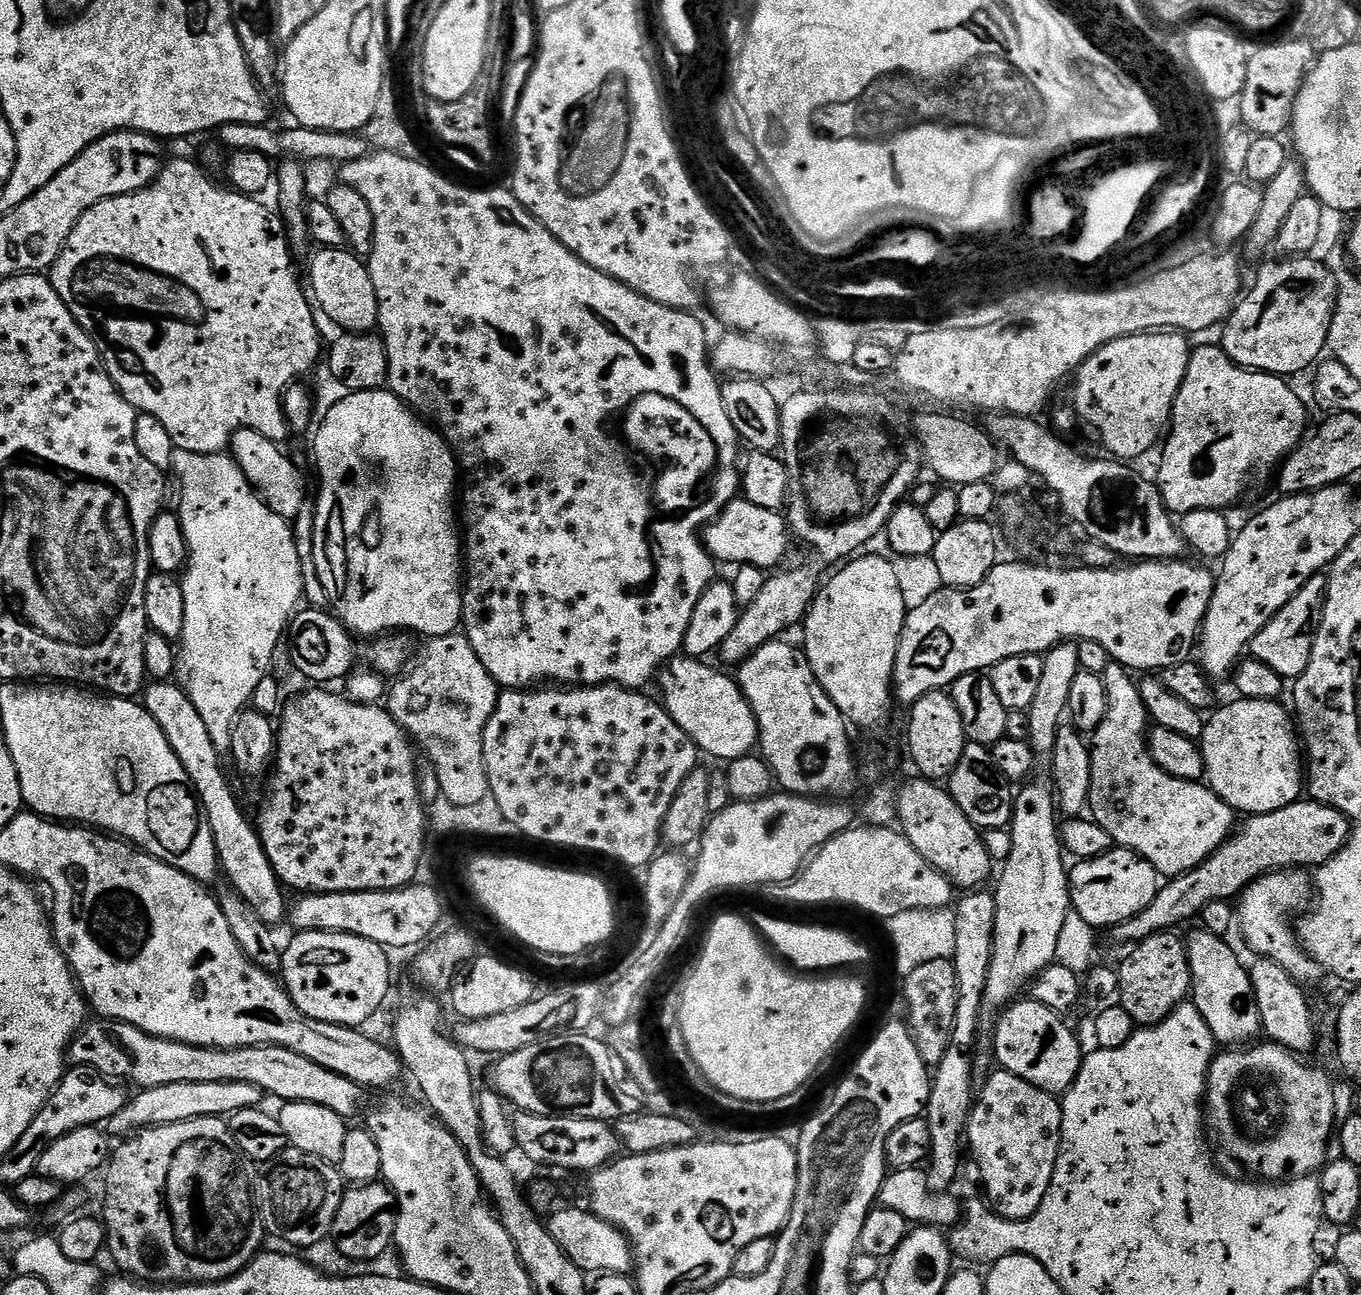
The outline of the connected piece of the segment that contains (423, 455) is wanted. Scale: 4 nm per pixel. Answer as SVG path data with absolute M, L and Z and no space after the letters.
M381 390L378 392L353 392L345 395L345 400L340 400L324 416L324 421L320 424L320 429L316 432L316 468L320 471L320 501L314 504L316 510L316 531L312 534L313 558L317 564L317 576L322 580L326 588L326 594L331 600L331 607L341 624L352 633L353 637L372 636L380 638L385 634L396 634L399 628L405 628L408 632L421 632L421 637L431 638L434 636L451 636L461 627L464 619L464 590L462 587L462 532L458 527L458 508L452 505L452 499L458 496L458 465L456 457L448 443L431 423L425 422L417 416L408 405L404 404L391 390Z

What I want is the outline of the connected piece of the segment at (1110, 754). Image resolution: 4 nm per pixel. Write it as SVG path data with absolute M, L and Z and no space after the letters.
M1110 662L1102 674L1102 679L1106 686L1106 702L1108 705L1106 706L1106 714L1102 718L1102 722L1090 736L1090 747L1092 750L1092 761L1090 762L1090 794L1088 795L1090 816L1091 819L1096 821L1098 826L1102 826L1102 830L1106 830L1106 834L1110 834L1113 845L1126 848L1129 852L1137 852L1142 859L1150 862L1150 866L1154 866L1154 870L1161 877L1185 876L1190 870L1197 868L1199 864L1207 862L1210 854L1214 854L1214 850L1218 850L1227 842L1229 836L1232 835L1234 829L1237 827L1238 816L1226 801L1218 798L1218 794L1213 792L1207 783L1197 782L1195 780L1179 780L1170 774L1166 774L1166 770L1162 770L1162 766L1158 766L1158 762L1154 762L1152 752L1148 748L1150 717L1146 706L1142 702L1139 683L1135 679L1132 681L1132 675L1133 673L1125 668L1123 664L1115 662Z

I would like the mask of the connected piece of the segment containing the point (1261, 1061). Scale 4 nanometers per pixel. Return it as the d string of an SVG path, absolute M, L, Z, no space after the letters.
M1271 1042L1253 1043L1251 1046L1240 1046L1235 1050L1224 1050L1213 1059L1212 1065L1208 1068L1208 1083L1206 1085L1206 1124L1216 1135L1216 1140L1220 1143L1220 1148L1232 1160L1237 1160L1244 1168L1249 1168L1253 1172L1251 1175L1256 1178L1263 1178L1268 1182L1283 1182L1289 1179L1297 1180L1303 1176L1311 1176L1319 1173L1323 1169L1328 1156L1328 1143L1333 1143L1334 1129L1338 1124L1336 1116L1336 1092L1332 1089L1332 1080L1320 1068L1315 1068L1312 1064L1307 1064L1307 1059L1301 1058L1297 1053L1286 1050L1280 1044Z

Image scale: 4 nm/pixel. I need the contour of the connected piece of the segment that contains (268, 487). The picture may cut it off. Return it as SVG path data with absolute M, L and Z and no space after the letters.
M240 428L232 435L230 455L242 470L244 477L260 493L265 504L270 506L270 510L274 510L284 520L292 522L306 506L304 480L280 448L283 447L277 441L258 434L258 430Z

